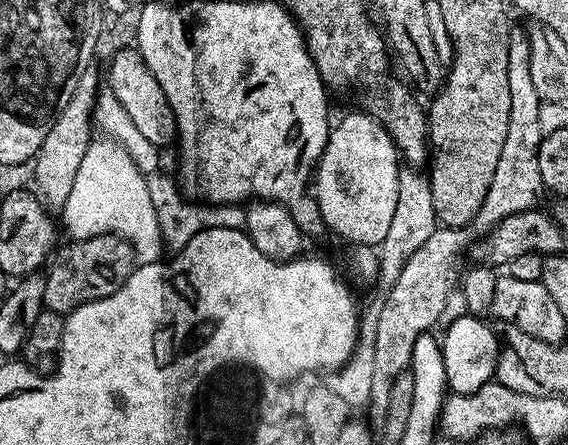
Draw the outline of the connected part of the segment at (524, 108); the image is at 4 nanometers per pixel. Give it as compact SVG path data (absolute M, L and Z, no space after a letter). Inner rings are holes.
M514 28L510 32L510 125L506 128L506 140L502 144L502 157L494 180L490 180L490 192L478 216L469 226L440 226L427 237L426 241L408 260L399 273L394 286L389 288L386 304L379 314L378 330L374 343L374 376L371 381L369 400L366 405L367 421L380 428L386 420L389 407L390 388L398 374L412 365L412 353L418 336L429 333L432 325L444 314L448 297L453 297L466 269L465 255L486 232L490 232L506 216L526 212L537 205L544 190L542 172L538 172L538 148L545 132L540 123L541 100L530 77L530 44L523 29Z

